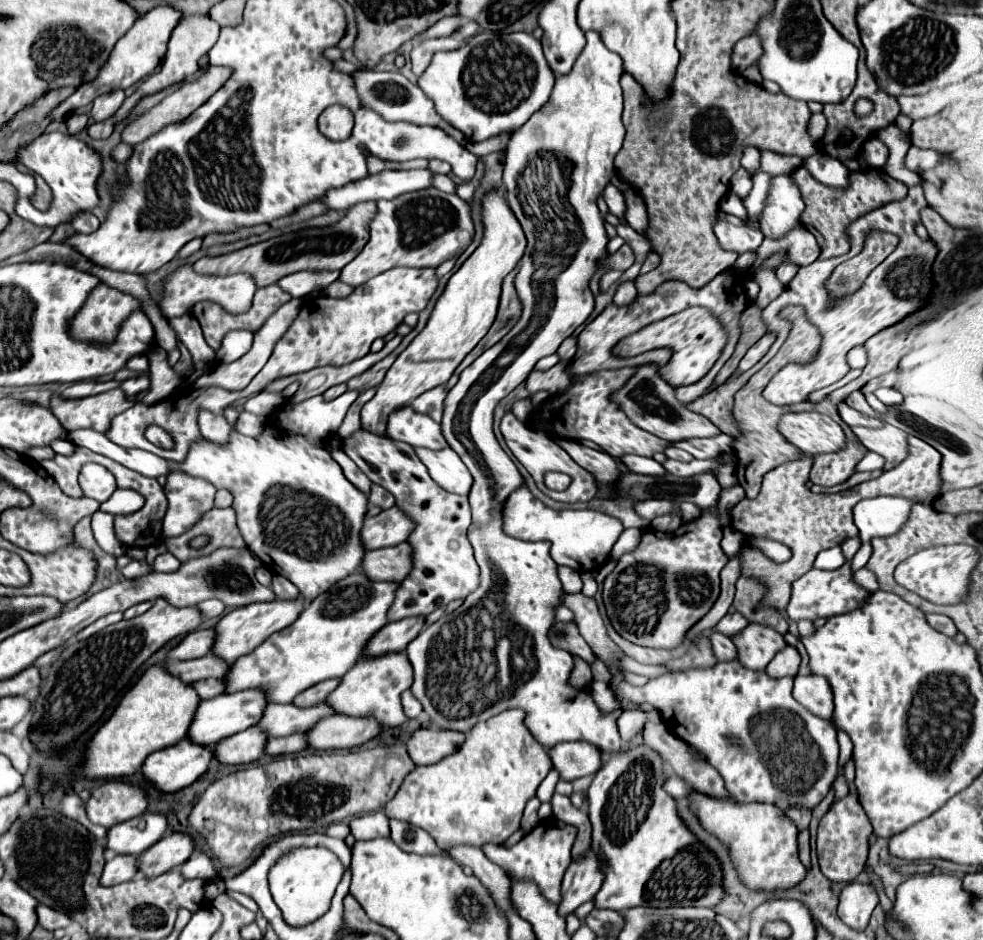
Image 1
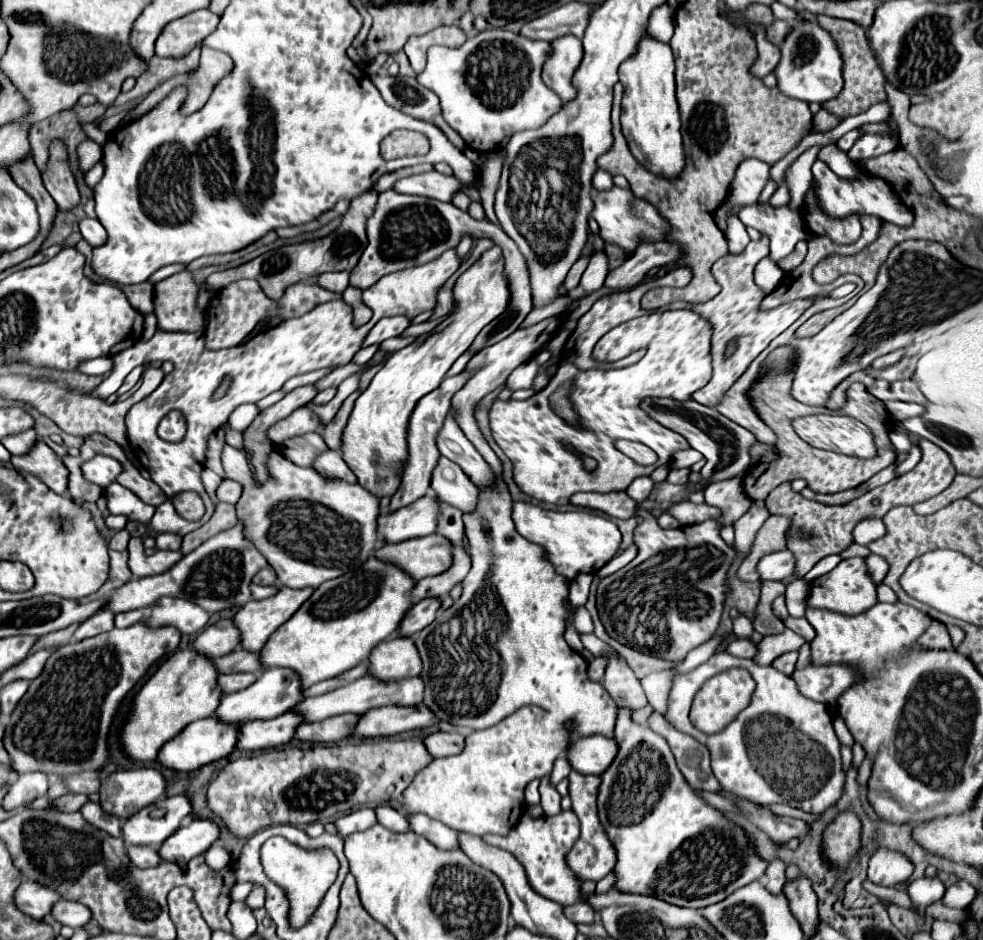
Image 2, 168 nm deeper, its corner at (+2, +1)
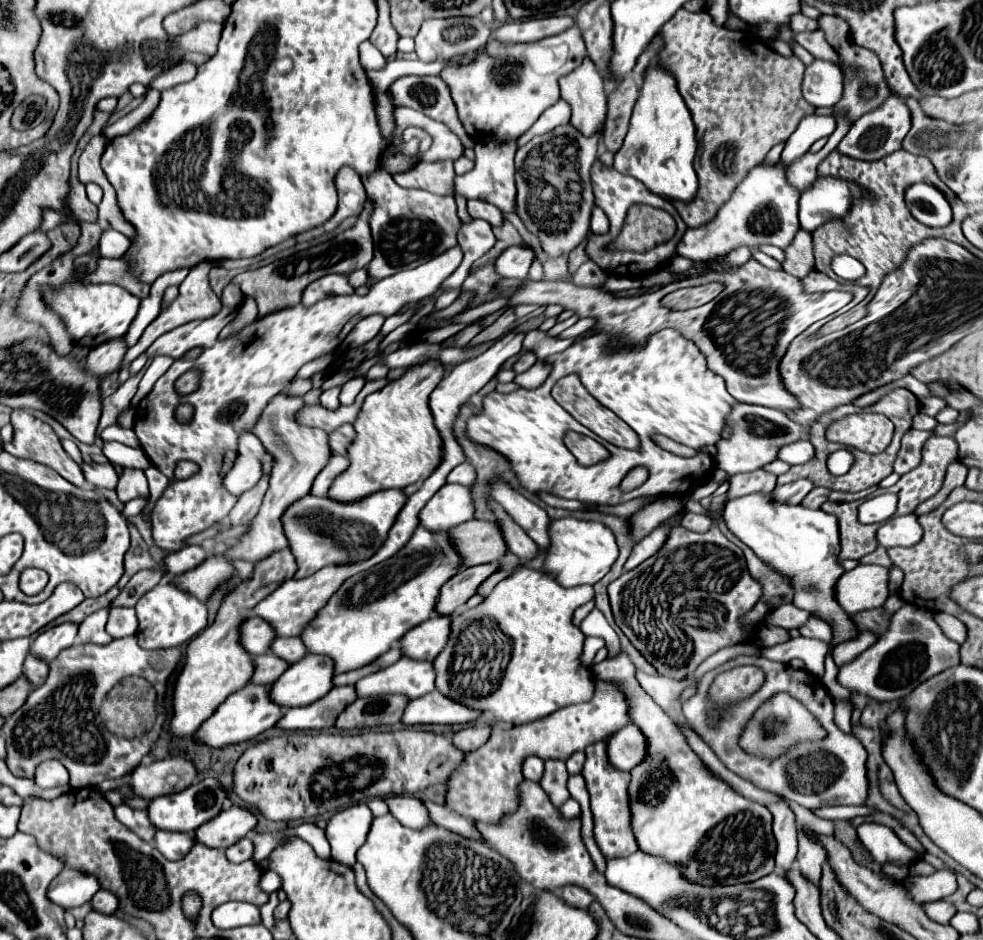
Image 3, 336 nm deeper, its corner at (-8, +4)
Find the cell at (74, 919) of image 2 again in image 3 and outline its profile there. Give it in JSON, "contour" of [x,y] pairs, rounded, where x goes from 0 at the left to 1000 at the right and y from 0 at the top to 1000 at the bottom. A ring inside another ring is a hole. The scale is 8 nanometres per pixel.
{"contour":[[[101,946],[91,961],[93,961],[95,969],[107,971],[107,973],[115,973],[119,969],[119,963],[121,963],[119,956],[117,956],[117,952],[111,950],[111,948],[105,948],[105,946]]]}

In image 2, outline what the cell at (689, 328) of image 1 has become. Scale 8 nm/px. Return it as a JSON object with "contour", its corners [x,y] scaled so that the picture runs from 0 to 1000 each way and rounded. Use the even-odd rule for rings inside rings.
{"contour":[[[694,329],[662,332],[662,334],[656,334],[652,338],[640,340],[636,345],[624,349],[622,353],[617,353],[605,366],[603,381],[609,383],[609,385],[624,385],[624,383],[630,383],[630,381],[634,381],[634,379],[650,372],[650,370],[655,370],[657,377],[650,385],[644,387],[644,389],[638,389],[638,391],[632,391],[632,394],[595,394],[595,396],[591,396],[581,385],[571,385],[569,391],[567,391],[567,396],[565,396],[565,400],[558,404],[558,409],[550,417],[542,419],[540,423],[536,423],[532,428],[504,426],[502,432],[499,432],[499,436],[497,436],[499,462],[502,462],[504,470],[506,470],[506,474],[520,489],[520,494],[522,494],[522,511],[530,519],[530,523],[534,523],[536,528],[540,528],[540,530],[544,530],[548,534],[556,534],[556,536],[565,536],[565,538],[579,536],[579,530],[585,523],[611,523],[611,526],[634,523],[634,521],[638,521],[638,517],[646,509],[650,509],[650,506],[662,506],[662,502],[666,498],[670,498],[674,494],[681,494],[685,489],[685,483],[689,479],[701,477],[701,470],[693,462],[689,462],[689,460],[672,453],[664,445],[660,445],[660,440],[656,440],[656,436],[652,436],[652,428],[658,421],[685,423],[685,426],[691,426],[691,428],[703,426],[703,419],[709,417],[709,415],[713,415],[721,406],[721,402],[723,402],[723,377],[721,377],[723,364],[721,362],[723,362],[723,345],[704,330]],[[579,402],[585,404],[583,415],[581,415],[581,428],[587,434],[587,438],[591,440],[597,457],[583,457],[581,453],[573,451],[573,447],[558,434],[556,421],[571,406],[575,406]],[[630,466],[646,468],[646,470],[652,470],[652,472],[660,474],[662,479],[668,481],[670,489],[664,496],[654,496],[652,498],[640,485],[636,485],[634,481],[630,481],[626,477],[626,470]],[[573,470],[579,470],[585,477],[589,477],[589,481],[605,487],[609,491],[607,500],[605,502],[597,502],[593,498],[591,489],[573,477]]]}

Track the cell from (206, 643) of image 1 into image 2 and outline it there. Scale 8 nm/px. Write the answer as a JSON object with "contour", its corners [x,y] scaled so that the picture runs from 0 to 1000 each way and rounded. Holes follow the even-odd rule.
{"contour":[[[223,660],[217,666],[209,668],[196,683],[198,691],[213,698],[213,700],[225,700],[229,696],[235,696],[245,685],[245,672],[235,660]]]}

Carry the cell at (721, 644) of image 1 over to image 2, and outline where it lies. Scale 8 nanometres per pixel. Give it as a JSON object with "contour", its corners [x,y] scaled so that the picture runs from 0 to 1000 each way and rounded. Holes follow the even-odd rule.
{"contour":[[[744,681],[740,687],[740,694],[752,700],[768,700],[770,698],[770,685],[764,681]]]}

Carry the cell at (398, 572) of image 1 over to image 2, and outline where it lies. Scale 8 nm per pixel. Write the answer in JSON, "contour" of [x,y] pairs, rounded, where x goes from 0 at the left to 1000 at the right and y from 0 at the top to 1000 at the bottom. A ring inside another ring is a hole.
{"contour":[[[438,568],[400,581],[392,579],[384,583],[384,594],[400,598],[422,617],[428,617],[457,606],[461,600],[461,579],[447,568]]]}

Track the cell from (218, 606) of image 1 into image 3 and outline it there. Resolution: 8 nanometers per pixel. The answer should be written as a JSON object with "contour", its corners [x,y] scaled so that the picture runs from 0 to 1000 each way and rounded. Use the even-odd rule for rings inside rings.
{"contour":[[[162,620],[154,629],[150,629],[137,644],[137,650],[141,659],[141,684],[148,690],[170,690],[190,684],[198,676],[202,676],[213,663],[211,646],[202,641],[202,637],[190,633],[190,629],[182,629],[182,624],[174,620]]]}

